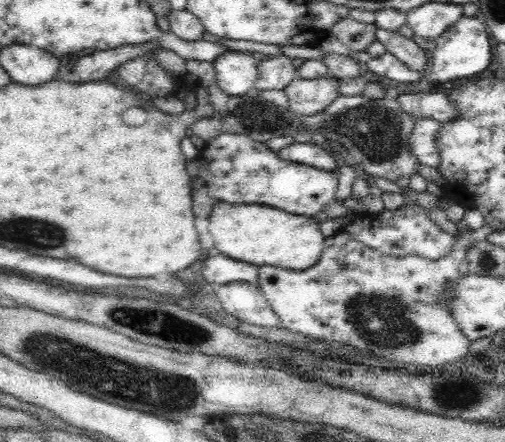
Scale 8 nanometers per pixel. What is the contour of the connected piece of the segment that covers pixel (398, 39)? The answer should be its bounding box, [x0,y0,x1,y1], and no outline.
[376,28,430,74]

